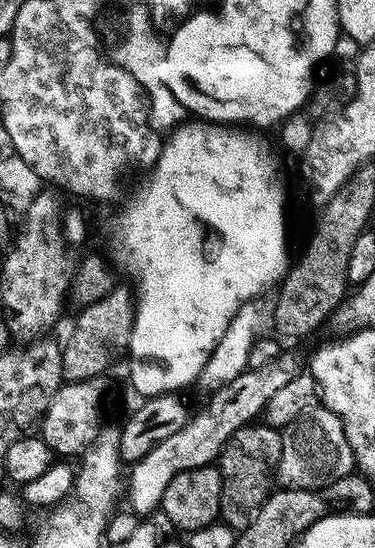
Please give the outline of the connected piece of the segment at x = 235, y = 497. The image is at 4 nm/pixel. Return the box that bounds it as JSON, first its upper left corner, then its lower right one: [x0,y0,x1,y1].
[219,423,283,531]

